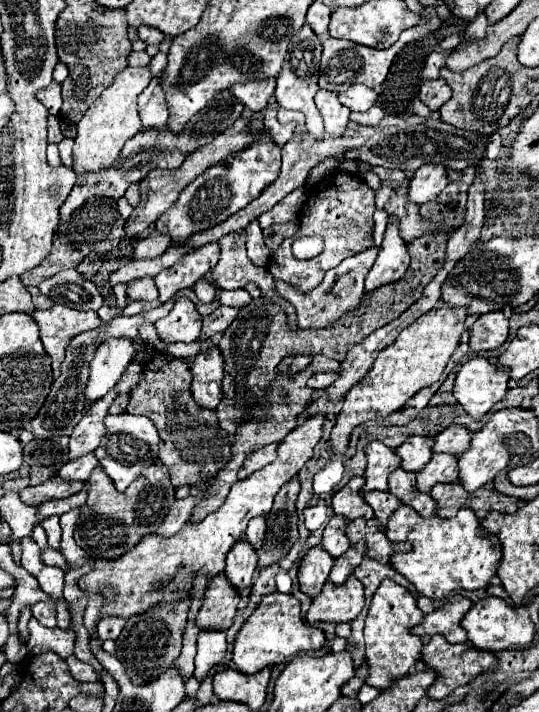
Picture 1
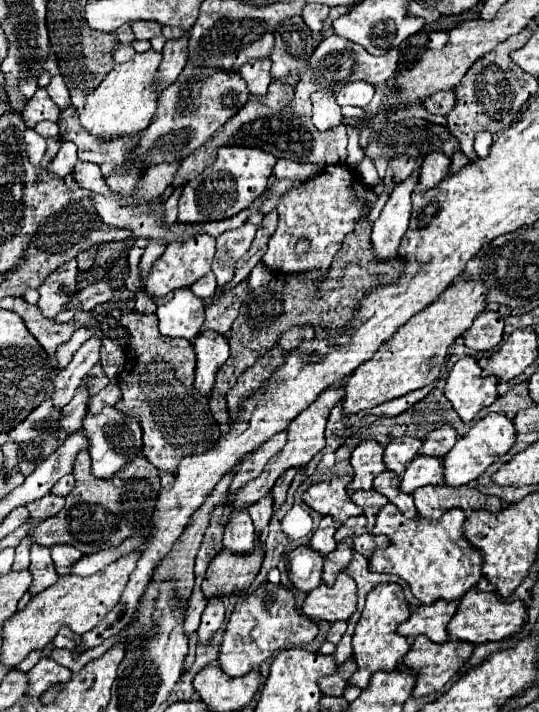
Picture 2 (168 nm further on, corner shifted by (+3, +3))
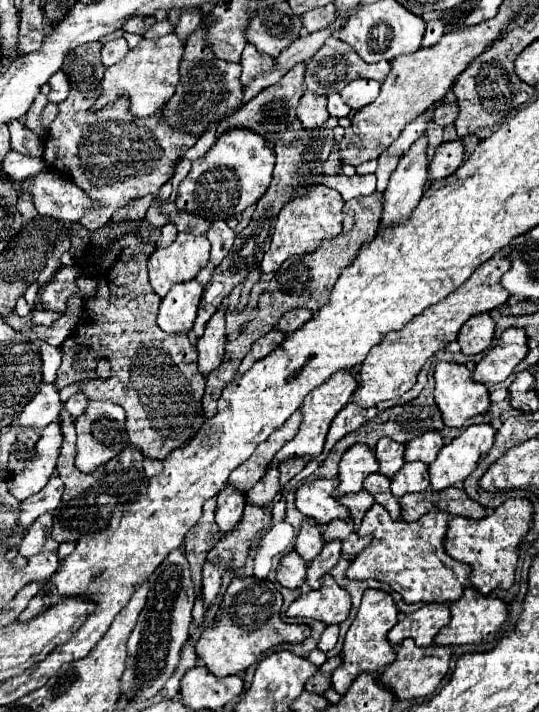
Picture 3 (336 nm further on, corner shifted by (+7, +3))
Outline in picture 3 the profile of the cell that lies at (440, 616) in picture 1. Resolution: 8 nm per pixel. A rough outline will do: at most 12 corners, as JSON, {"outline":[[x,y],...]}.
{"outline":[[447,604],[405,614],[387,634],[391,644],[413,638],[431,646],[451,620]]}

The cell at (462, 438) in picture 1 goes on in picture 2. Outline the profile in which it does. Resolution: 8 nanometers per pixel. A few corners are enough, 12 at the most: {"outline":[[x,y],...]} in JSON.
{"outline":[[445,426],[427,434],[419,454],[443,458],[457,432]]}

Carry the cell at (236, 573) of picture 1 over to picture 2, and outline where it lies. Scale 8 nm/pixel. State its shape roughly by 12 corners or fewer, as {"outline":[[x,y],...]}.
{"outline":[[247,508],[233,510],[225,522],[223,546],[249,552],[255,526]]}

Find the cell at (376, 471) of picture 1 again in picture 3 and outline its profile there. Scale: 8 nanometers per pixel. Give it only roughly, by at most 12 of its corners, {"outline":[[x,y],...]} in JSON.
{"outline":[[351,446],[339,462],[335,494],[359,492],[379,472],[373,450]]}

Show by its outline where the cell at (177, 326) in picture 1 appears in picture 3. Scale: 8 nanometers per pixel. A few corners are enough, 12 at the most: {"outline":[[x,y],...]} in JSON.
{"outline":[[191,280],[161,300],[157,324],[189,334],[203,288]]}

